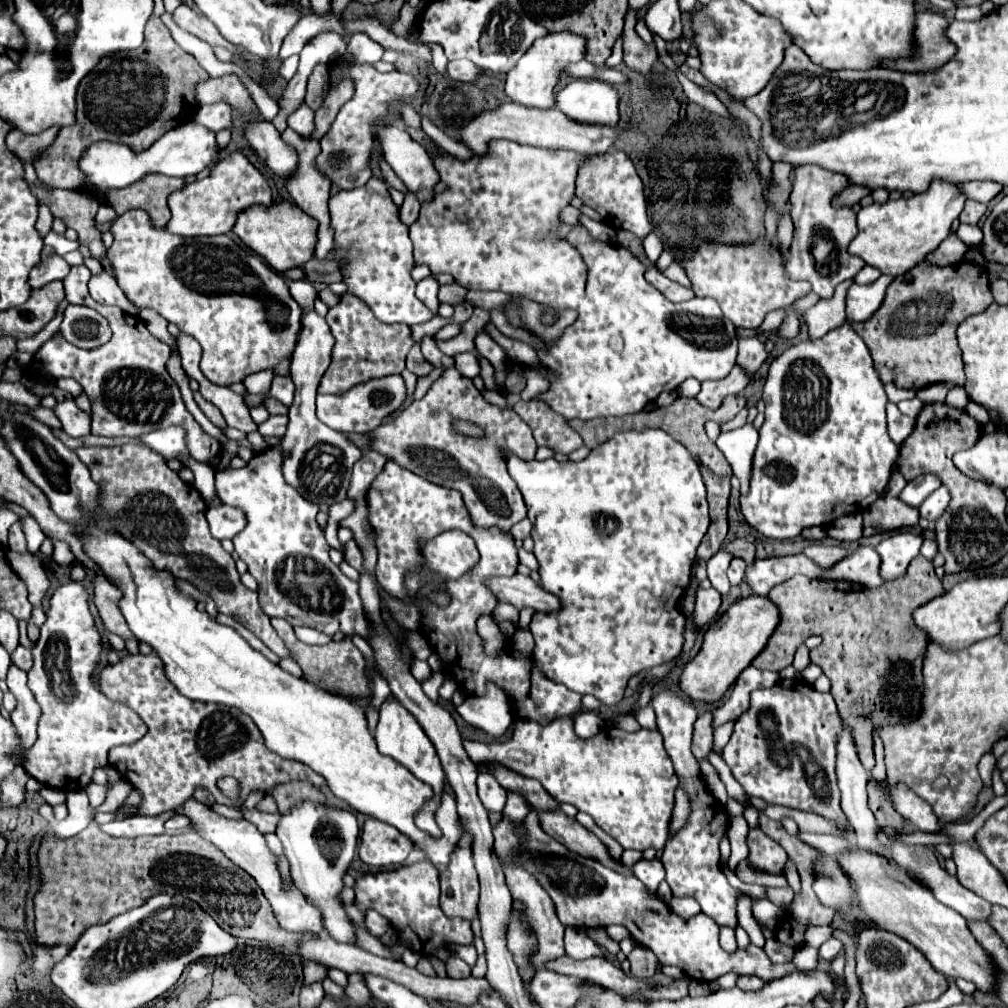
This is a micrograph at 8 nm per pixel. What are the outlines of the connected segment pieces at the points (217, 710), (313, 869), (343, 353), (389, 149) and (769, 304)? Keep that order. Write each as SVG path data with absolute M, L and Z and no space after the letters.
M126 655L120 663L106 665L100 671L98 685L108 699L124 701L148 725L148 733L140 741L120 745L108 757L108 763L122 779L144 793L144 803L140 805L142 815L160 815L182 805L192 797L196 787L210 789L216 803L228 805L228 799L216 787L216 781L228 775L240 781L240 795L244 799L250 791L262 789L268 793L278 783L294 779L310 781L314 787L326 783L308 765L272 753L264 745L254 721L240 709L192 701L176 693L172 681L164 677L164 665L160 665L160 657L156 655Z
M300 801L278 821L276 835L284 845L284 855L290 861L294 885L320 909L324 917L324 929L336 943L356 943L356 929L344 911L344 903L338 897L344 887L344 875L354 861L358 845L358 819L352 811L332 807L328 803Z
M352 293L342 295L340 303L330 307L326 321L332 329L336 343L332 349L332 361L318 383L318 393L344 393L362 381L404 371L404 359L414 345L408 325L386 325L378 321L372 309L368 309L368 305L360 301L360 297L352 297Z
M394 125L378 129L378 137L388 165L402 179L406 189L412 191L420 203L432 201L434 185L440 181L440 177L426 149L404 129Z
M764 237L750 245L704 243L694 251L692 259L680 261L680 265L686 269L696 297L716 299L724 317L728 317L736 327L760 327L766 313L786 307L788 315L780 325L778 335L784 339L792 339L798 335L800 319L798 313L792 309L792 303L806 295L810 291L810 285L804 281L790 281L786 277L782 253Z

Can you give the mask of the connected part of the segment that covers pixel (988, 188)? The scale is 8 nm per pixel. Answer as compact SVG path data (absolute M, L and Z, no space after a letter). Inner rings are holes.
M970 181L970 183L964 183L962 187L968 199L980 201L980 203L990 203L1004 189L1002 185L996 185L996 181Z

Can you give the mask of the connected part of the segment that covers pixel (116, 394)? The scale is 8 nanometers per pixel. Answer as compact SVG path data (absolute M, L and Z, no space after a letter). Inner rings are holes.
M84 265L72 267L64 285L66 301L72 305L92 307L100 315L104 315L110 323L112 339L98 349L86 350L70 345L68 341L64 341L60 331L56 331L34 355L30 371L34 371L36 375L48 375L54 379L62 379L62 377L76 379L84 387L84 393L88 395L88 399L92 401L92 433L94 435L140 437L160 427L182 425L186 429L190 455L200 463L210 463L210 459L216 457L222 447L214 443L214 439L194 421L194 417L188 413L180 397L176 383L170 379L166 371L170 347L158 341L146 329L146 323L140 317L128 315L118 307L108 307L94 301L88 293L88 281L90 281L88 267ZM124 369L136 369L136 373L114 373Z

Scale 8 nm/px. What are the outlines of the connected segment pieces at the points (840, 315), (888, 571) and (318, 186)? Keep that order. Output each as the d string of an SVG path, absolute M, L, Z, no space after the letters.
M854 281L840 283L836 287L836 293L830 299L820 299L814 307L804 311L804 321L806 321L806 327L808 327L808 337L810 339L820 339L828 331L838 329L846 321L844 301L846 301L848 287L852 283Z
M902 531L880 541L876 551L882 557L880 575L884 577L884 581L892 581L906 573L910 561L920 553L922 541L924 537L912 531Z
M286 129L284 133L282 133L282 139L286 141L286 143L290 143L296 151L298 151L298 159L300 159L300 163L298 163L298 171L296 171L296 175L294 175L294 179L292 179L292 183L286 183L286 189L288 189L288 193L290 193L290 197L294 199L294 203L302 209L302 211L306 211L310 217L314 217L318 223L320 223L320 229L318 229L318 245L316 245L316 259L326 259L326 255L332 251L332 247L334 247L334 233L332 233L332 227L330 227L330 215L328 215L328 197L330 197L330 181L314 167L314 159L316 159L316 155L320 153L320 145L318 145L318 141L314 141L314 139L302 139L296 131L292 131L292 129Z

